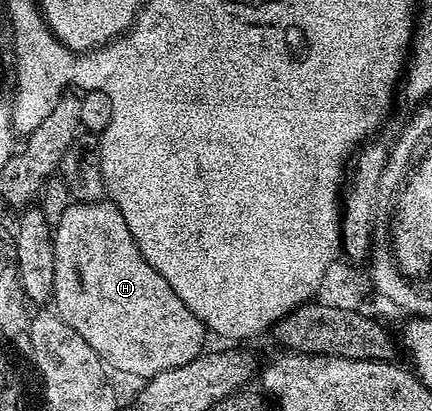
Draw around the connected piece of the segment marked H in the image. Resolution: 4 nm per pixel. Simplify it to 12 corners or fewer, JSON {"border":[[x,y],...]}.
{"border":[[69,204],[51,301],[110,370],[206,348],[119,207]]}

